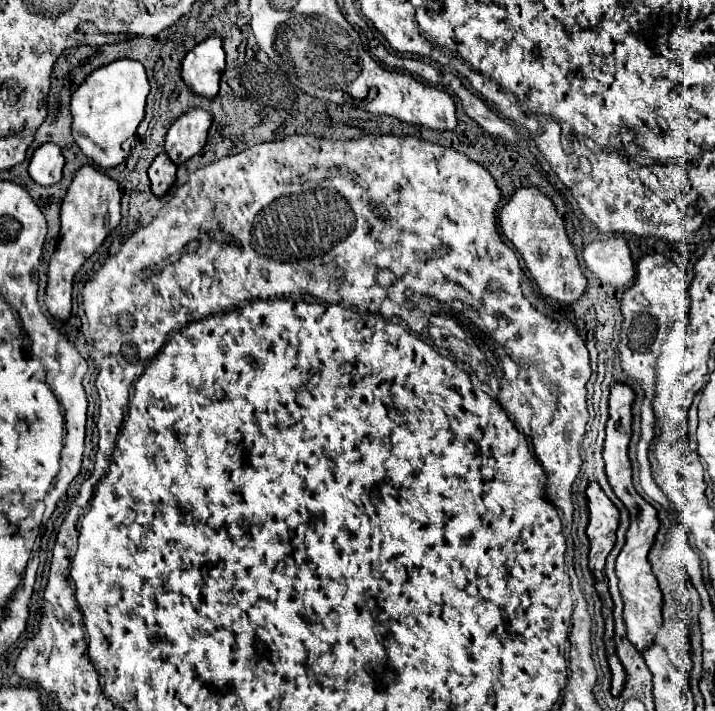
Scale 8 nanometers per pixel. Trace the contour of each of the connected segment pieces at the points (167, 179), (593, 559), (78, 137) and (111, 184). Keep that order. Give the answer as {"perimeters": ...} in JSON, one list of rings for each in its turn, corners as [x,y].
{"perimeters":[[[[163,154],[155,158],[155,162],[149,166],[149,178],[151,178],[151,190],[155,196],[163,196],[175,182],[177,166]]],[[[597,482],[587,486],[587,506],[589,506],[589,524],[587,524],[587,538],[589,538],[589,568],[595,574],[603,574],[605,558],[609,556],[615,544],[615,530],[619,522],[619,510],[615,504],[605,496]]],[[[115,60],[97,68],[85,82],[71,94],[73,140],[81,152],[91,158],[99,168],[113,168],[127,160],[135,146],[135,130],[145,116],[145,98],[149,82],[145,68],[137,60]]],[[[83,166],[77,170],[67,196],[61,204],[61,240],[53,252],[47,266],[47,292],[45,306],[49,314],[61,322],[67,322],[71,316],[72,288],[75,272],[85,264],[85,260],[103,244],[103,240],[113,232],[121,222],[121,190],[115,180],[103,172]]]]}

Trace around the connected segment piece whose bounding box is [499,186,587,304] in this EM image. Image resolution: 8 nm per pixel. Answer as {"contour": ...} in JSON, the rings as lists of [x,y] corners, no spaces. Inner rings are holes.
{"contour":[[[519,188],[511,196],[511,200],[499,212],[501,230],[511,240],[515,250],[525,260],[527,270],[535,278],[543,296],[549,296],[557,302],[573,304],[581,298],[587,288],[587,278],[579,266],[575,250],[567,238],[563,220],[559,218],[553,202],[541,194],[537,188]]]}

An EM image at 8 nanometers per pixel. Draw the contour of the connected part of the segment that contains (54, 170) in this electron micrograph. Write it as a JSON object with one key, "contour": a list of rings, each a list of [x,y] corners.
{"contour":[[[43,144],[33,152],[33,158],[29,162],[29,176],[33,182],[41,186],[51,186],[61,180],[65,158],[61,154],[61,148],[57,144]]]}

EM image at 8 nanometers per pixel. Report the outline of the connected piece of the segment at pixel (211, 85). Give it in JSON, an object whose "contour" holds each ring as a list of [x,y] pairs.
{"contour":[[[211,36],[187,52],[181,66],[185,86],[197,96],[215,98],[219,92],[221,72],[225,70],[225,50],[221,38]]]}

